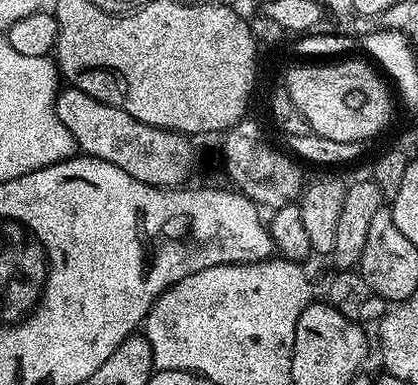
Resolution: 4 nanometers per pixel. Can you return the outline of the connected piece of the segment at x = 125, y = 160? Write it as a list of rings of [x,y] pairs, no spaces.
[[[65,86],[56,93],[58,121],[70,129],[77,148],[93,159],[110,161],[118,165],[122,173],[130,173],[138,181],[155,187],[179,188],[180,183],[192,171],[196,155],[192,152],[193,140],[179,131],[167,131],[154,125],[146,125],[121,107],[90,97],[81,87]]]

